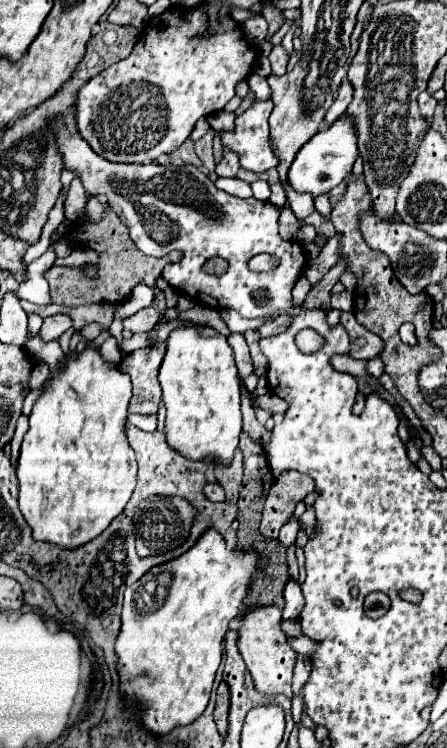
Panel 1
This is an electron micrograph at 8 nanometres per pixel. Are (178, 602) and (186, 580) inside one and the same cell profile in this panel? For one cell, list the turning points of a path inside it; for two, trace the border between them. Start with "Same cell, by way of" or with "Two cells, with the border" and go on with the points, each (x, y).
Same cell, by way of (181, 592)

